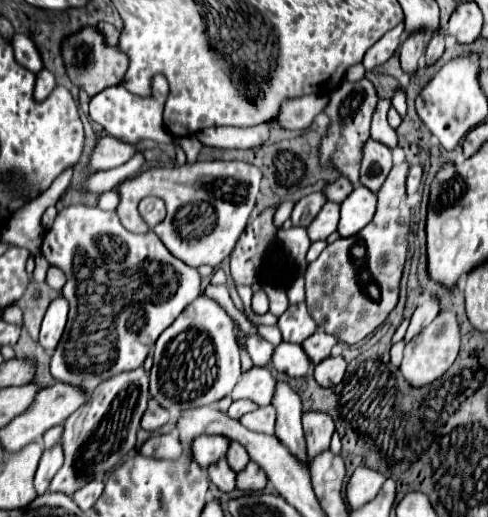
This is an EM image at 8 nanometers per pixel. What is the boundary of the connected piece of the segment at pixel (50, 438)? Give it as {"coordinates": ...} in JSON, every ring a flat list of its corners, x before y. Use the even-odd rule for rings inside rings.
{"coordinates":[[61,424,49,429,44,434,44,442,46,449,53,447,54,445,60,442,63,428,64,428,64,424]]}

